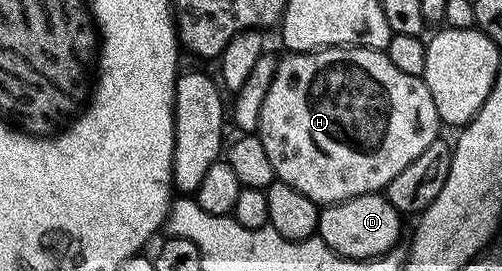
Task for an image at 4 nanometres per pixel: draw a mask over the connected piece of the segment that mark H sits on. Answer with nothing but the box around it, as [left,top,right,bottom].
[256,46,439,204]

